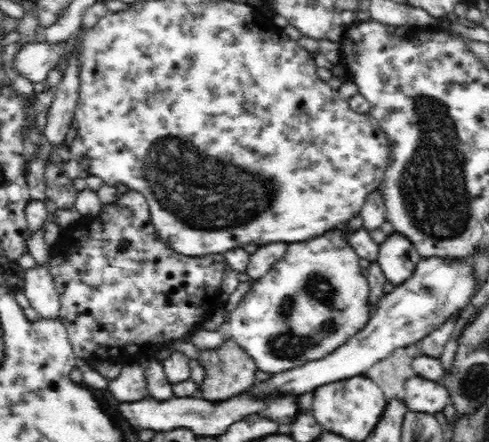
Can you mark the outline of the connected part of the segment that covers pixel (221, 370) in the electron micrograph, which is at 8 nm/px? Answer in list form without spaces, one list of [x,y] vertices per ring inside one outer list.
[[[225,339],[217,349],[199,350],[197,360],[204,368],[204,377],[199,387],[201,396],[208,401],[224,401],[251,390],[257,367],[253,359],[234,341]]]

